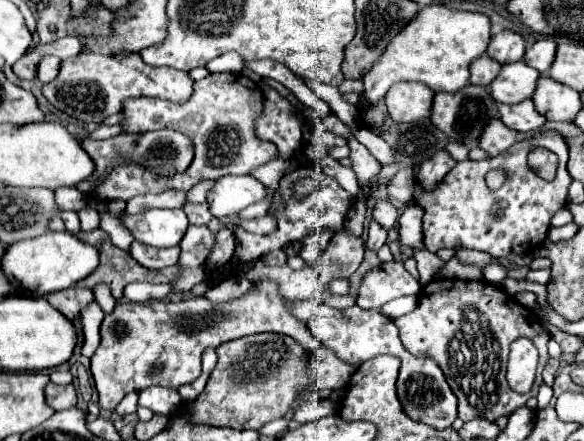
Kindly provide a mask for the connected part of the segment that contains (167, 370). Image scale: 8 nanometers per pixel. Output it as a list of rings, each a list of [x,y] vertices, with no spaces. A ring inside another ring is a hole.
[[[272,282],[256,284],[252,294],[246,294],[244,298],[226,306],[212,306],[212,302],[208,302],[204,296],[176,304],[118,302],[114,312],[104,316],[100,328],[102,342],[92,356],[90,366],[96,380],[96,390],[100,394],[100,408],[114,410],[128,392],[140,392],[150,386],[176,390],[178,386],[190,384],[202,372],[200,356],[204,348],[216,348],[228,340],[260,332],[274,332],[294,338],[304,350],[312,352],[312,360],[318,360],[321,353],[327,351],[312,334],[308,334],[308,330],[304,330],[304,326],[300,326],[300,322],[296,322],[296,318],[284,310],[284,298],[276,286],[272,286]],[[154,364],[162,364],[164,370],[152,376],[148,372]]]

